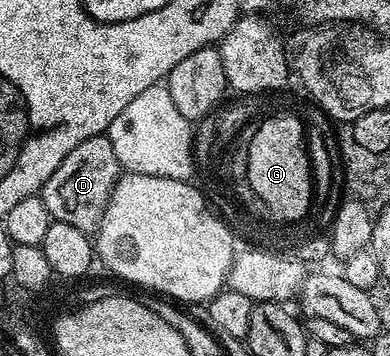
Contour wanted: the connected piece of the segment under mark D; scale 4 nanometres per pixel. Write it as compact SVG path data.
M108 136L83 140L79 148L71 148L67 160L51 172L51 176L39 191L43 204L47 204L47 212L53 221L63 224L72 224L79 228L79 232L93 236L96 235L103 214L109 203L111 192L115 188L123 168L115 156L115 148L111 148Z

